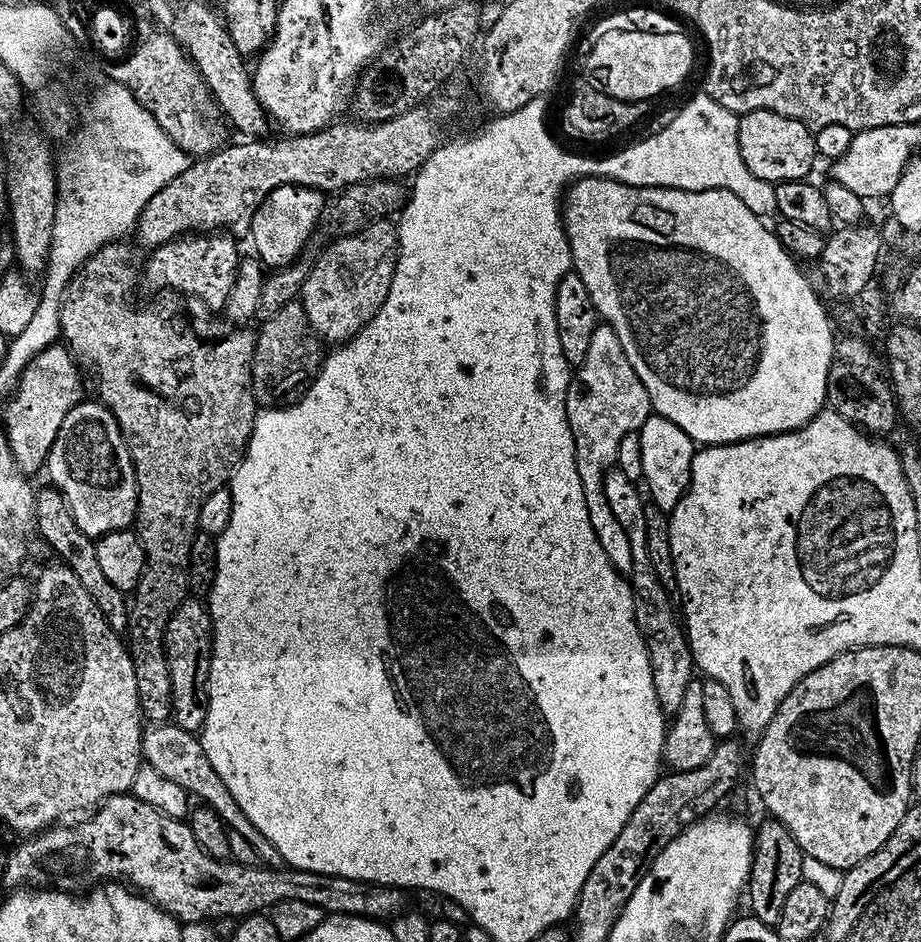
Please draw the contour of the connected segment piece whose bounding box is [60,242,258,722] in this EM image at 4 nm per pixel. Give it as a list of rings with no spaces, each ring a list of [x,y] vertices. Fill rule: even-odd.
[[[113,242],[102,246],[85,264],[76,271],[70,278],[70,282],[62,297],[62,310],[60,311],[60,335],[63,343],[69,352],[76,357],[81,365],[96,364],[96,388],[100,391],[99,403],[108,407],[114,414],[118,426],[122,430],[122,438],[130,450],[130,458],[134,462],[136,471],[136,519],[134,531],[140,539],[140,545],[144,551],[144,569],[140,575],[140,581],[130,596],[130,607],[128,610],[128,627],[126,629],[126,647],[130,658],[134,662],[134,679],[138,681],[138,702],[143,719],[148,722],[164,722],[172,715],[172,687],[170,686],[170,666],[164,649],[164,635],[166,626],[178,610],[178,606],[189,595],[188,590],[188,563],[190,562],[190,546],[198,534],[200,526],[200,511],[206,498],[214,494],[214,490],[225,487],[231,481],[236,465],[244,457],[248,449],[248,443],[252,437],[252,427],[256,421],[258,405],[252,393],[252,355],[256,345],[256,332],[244,332],[248,330],[232,330],[227,332],[216,320],[208,316],[191,316],[182,305],[179,299],[156,300],[153,304],[144,304],[139,308],[132,301],[132,295],[136,292],[136,280],[138,284],[138,268],[136,264],[137,249],[128,242]]]

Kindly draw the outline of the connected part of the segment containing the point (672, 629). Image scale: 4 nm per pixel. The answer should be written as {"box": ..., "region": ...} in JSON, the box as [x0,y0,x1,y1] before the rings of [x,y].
{"box":[604,470,694,714],"region":[[[619,470],[608,472],[604,479],[606,502],[610,502],[610,510],[616,515],[618,522],[622,522],[622,526],[626,529],[626,534],[630,538],[630,550],[632,551],[630,583],[632,585],[632,597],[634,598],[634,614],[636,615],[636,625],[642,634],[644,645],[650,658],[650,666],[654,674],[654,694],[658,694],[658,702],[662,711],[666,714],[675,714],[682,706],[682,700],[686,698],[686,686],[690,686],[690,682],[694,678],[694,661],[692,652],[688,648],[686,629],[681,617],[678,615],[677,605],[672,604],[666,590],[658,582],[658,577],[654,574],[650,558],[647,556],[646,518],[644,517],[646,500],[642,492],[642,497],[640,497],[640,492],[636,488],[639,487],[637,487],[633,480],[626,478],[626,474],[622,474]]]}

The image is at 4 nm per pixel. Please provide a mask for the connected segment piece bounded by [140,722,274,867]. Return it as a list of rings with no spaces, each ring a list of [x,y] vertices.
[[[171,722],[150,724],[144,728],[143,737],[140,739],[140,749],[145,763],[154,766],[164,778],[169,778],[170,781],[182,786],[191,797],[202,799],[199,801],[202,801],[207,807],[213,808],[227,825],[229,831],[242,835],[242,838],[254,847],[256,859],[263,867],[273,865],[272,843],[258,830],[258,826],[254,826],[250,818],[246,817],[242,808],[238,806],[238,802],[235,802],[233,794],[214,772],[214,766],[210,765],[210,760],[206,757],[206,752],[195,733],[182,730],[181,727]]]

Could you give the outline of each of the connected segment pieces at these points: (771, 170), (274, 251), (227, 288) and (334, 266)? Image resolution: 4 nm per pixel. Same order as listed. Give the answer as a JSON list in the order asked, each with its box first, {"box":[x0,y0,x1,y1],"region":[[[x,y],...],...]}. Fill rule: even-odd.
[{"box":[738,110,818,185],"region":[[[754,110],[740,116],[738,146],[742,150],[742,162],[746,162],[746,170],[750,170],[754,178],[762,178],[774,185],[783,180],[811,177],[812,167],[818,163],[813,129],[794,118],[786,118],[770,110]]]},{"box":[250,184,325,269],"region":[[[291,184],[271,192],[262,202],[262,206],[258,206],[250,233],[250,241],[252,240],[253,246],[256,247],[255,255],[265,269],[287,268],[288,265],[295,264],[300,253],[309,247],[308,235],[315,228],[317,231],[325,211],[325,193],[316,192],[312,188]]]},{"box":[142,234,242,309],"region":[[[185,234],[178,240],[171,240],[147,253],[148,261],[142,264],[142,280],[152,288],[169,288],[169,293],[189,292],[208,308],[223,309],[224,303],[234,290],[234,278],[242,259],[242,252],[236,249],[237,241],[227,234]]]},{"box":[298,218,400,346],"region":[[[376,218],[365,223],[355,232],[333,239],[332,244],[323,253],[317,255],[314,266],[306,278],[298,297],[310,326],[316,335],[328,346],[343,346],[354,339],[364,327],[378,314],[386,294],[390,294],[390,282],[394,278],[396,262],[400,259],[400,238],[395,223],[384,218]]]}]

